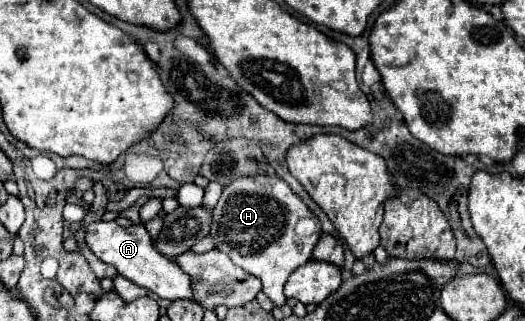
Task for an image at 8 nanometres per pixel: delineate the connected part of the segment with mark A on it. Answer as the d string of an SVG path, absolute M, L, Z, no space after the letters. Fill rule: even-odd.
M102 221L102 223L92 223L86 227L86 245L90 251L102 259L104 263L112 265L118 269L120 275L130 279L132 283L156 293L162 299L174 301L174 299L194 299L192 293L192 277L182 271L182 267L170 259L160 255L150 239L148 231L144 225L132 225L132 227L120 227L116 221Z

